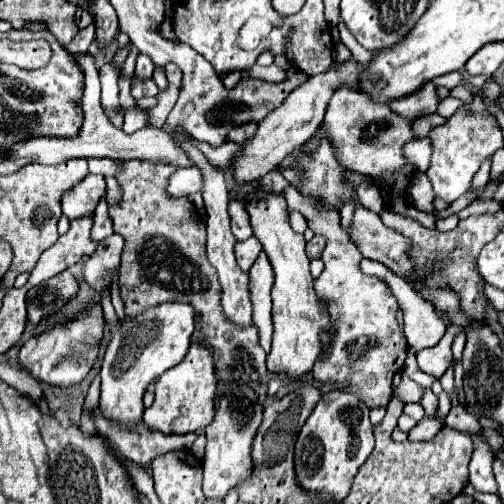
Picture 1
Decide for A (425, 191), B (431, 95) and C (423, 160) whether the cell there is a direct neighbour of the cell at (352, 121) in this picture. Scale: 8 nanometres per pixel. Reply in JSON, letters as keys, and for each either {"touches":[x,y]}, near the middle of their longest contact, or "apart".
{"A":{"touches":[408,198]},"B":{"touches":[398,113]},"C":{"touches":[407,157]}}

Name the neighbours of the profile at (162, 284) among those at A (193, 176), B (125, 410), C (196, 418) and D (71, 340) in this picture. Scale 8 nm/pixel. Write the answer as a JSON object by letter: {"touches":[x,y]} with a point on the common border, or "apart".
{"A":{"touches":[166,189]},"B":{"touches":[176,302]},"C":{"touches":[215,375]},"D":"apart"}

